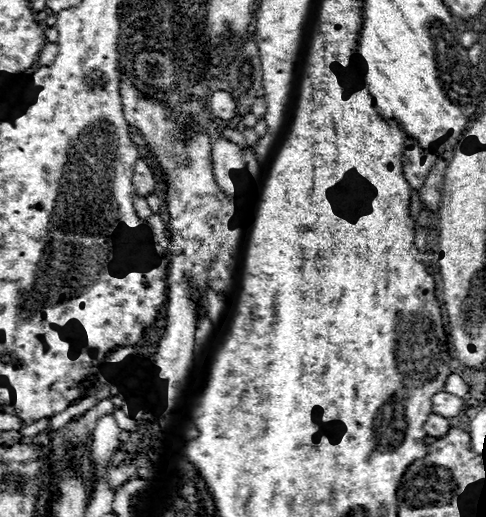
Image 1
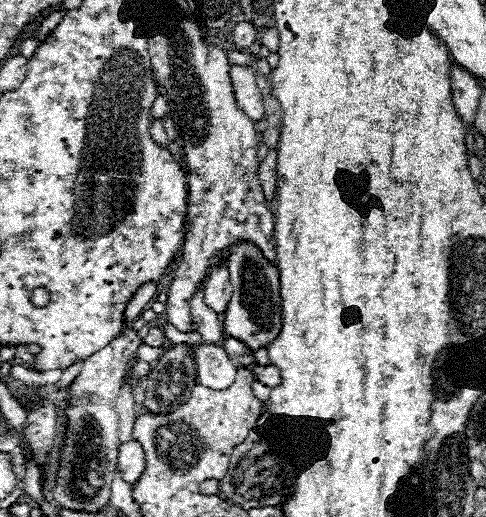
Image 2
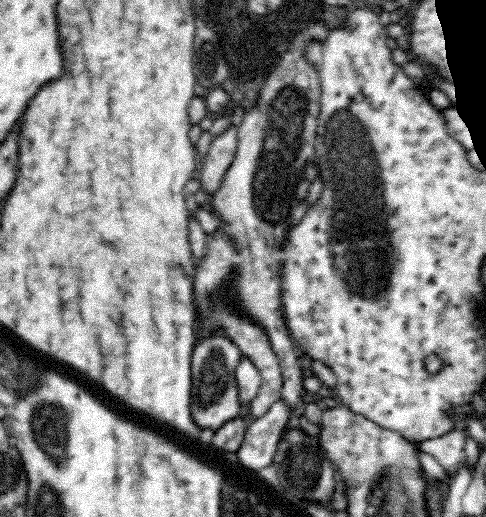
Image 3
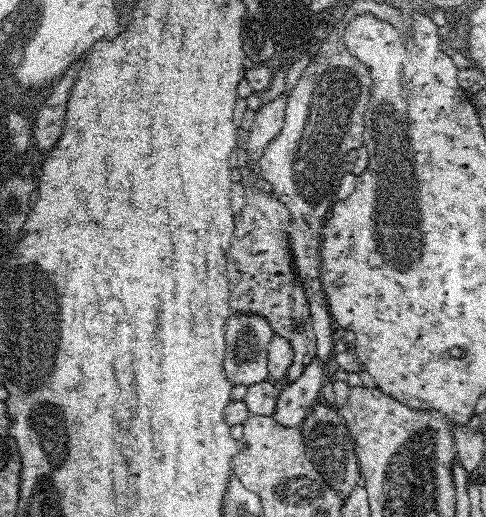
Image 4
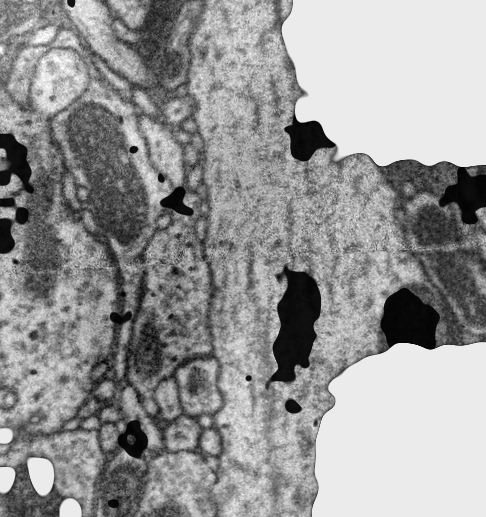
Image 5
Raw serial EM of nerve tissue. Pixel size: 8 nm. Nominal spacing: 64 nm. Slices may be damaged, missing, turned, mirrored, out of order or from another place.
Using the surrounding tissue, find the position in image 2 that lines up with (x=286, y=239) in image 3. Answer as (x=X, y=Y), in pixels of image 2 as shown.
(x=180, y=166)

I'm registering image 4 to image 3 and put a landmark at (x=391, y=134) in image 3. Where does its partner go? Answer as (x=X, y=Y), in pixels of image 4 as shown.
(x=433, y=128)

